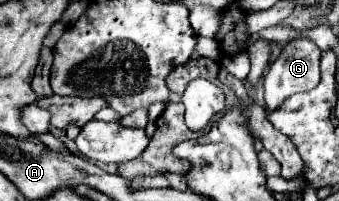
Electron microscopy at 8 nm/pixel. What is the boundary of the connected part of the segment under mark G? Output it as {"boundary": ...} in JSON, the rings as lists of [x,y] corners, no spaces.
{"boundary":[[[294,39],[290,41],[278,59],[270,65],[270,71],[264,77],[264,97],[266,97],[266,113],[274,111],[286,97],[300,93],[300,91],[310,91],[314,85],[320,81],[320,49],[316,47],[314,41],[310,39]]]}

